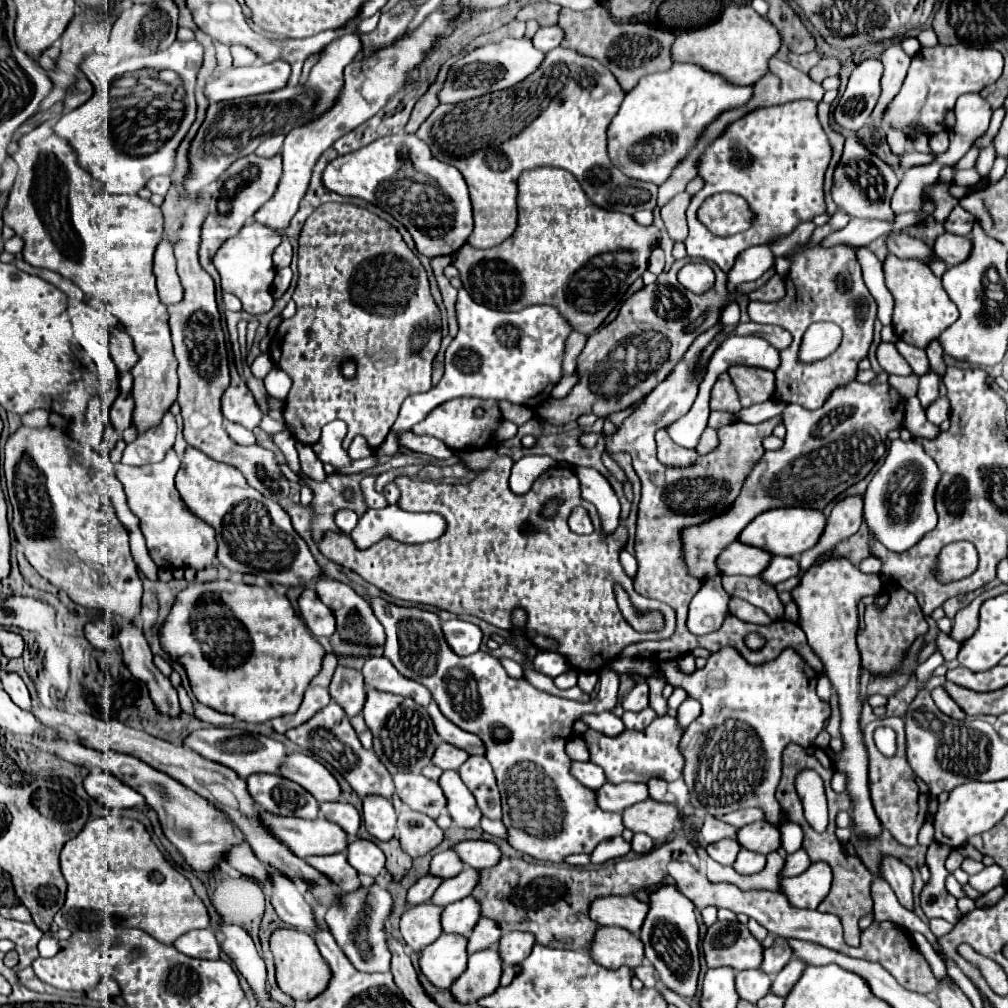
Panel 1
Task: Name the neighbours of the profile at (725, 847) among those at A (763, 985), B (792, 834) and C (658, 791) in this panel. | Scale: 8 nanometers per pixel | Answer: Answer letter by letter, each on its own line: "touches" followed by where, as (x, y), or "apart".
A: apart
B: apart
C: apart

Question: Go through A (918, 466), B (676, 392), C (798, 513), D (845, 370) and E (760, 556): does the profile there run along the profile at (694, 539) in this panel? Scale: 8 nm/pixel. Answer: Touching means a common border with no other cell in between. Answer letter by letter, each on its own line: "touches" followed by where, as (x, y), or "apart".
A: touches (886, 449)
B: touches (710, 519)
C: touches (777, 508)
D: touches (826, 399)
E: touches (721, 555)

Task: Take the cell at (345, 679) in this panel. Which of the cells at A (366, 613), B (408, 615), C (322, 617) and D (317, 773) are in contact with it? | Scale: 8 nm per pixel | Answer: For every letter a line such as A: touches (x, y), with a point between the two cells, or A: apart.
A: apart
B: apart
C: apart
D: apart

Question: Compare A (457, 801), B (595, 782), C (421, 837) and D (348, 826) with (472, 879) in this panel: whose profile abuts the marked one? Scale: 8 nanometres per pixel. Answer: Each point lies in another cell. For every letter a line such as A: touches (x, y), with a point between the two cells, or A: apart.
A: apart
B: apart
C: apart
D: apart

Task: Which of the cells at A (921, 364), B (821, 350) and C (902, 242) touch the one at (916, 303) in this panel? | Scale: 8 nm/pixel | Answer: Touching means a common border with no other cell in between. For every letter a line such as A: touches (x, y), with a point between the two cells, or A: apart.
A: touches (911, 344)
B: apart
C: touches (908, 259)

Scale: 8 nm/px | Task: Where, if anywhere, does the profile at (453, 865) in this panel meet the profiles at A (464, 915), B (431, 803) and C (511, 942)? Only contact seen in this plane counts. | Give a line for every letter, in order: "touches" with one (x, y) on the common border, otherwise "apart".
A: apart
B: apart
C: apart

